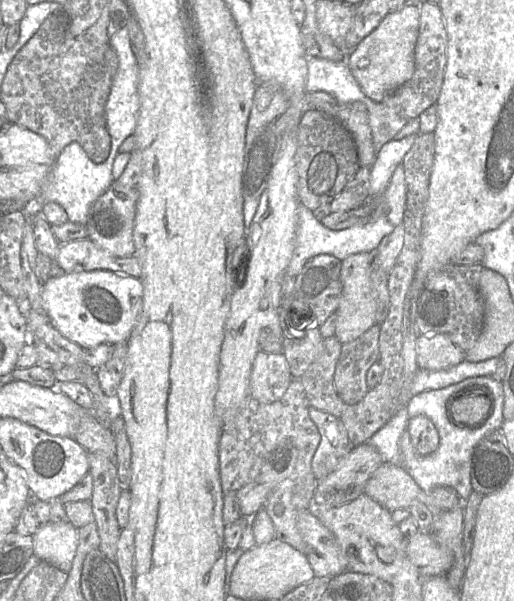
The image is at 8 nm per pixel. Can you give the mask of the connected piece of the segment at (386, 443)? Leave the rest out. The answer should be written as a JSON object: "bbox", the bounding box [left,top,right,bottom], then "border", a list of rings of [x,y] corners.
{"bbox":[367,407,408,466],"border":[[[399,407],[394,416],[367,441],[380,453],[384,462],[401,466],[401,450],[399,440],[407,430],[408,413],[404,407]]]}

